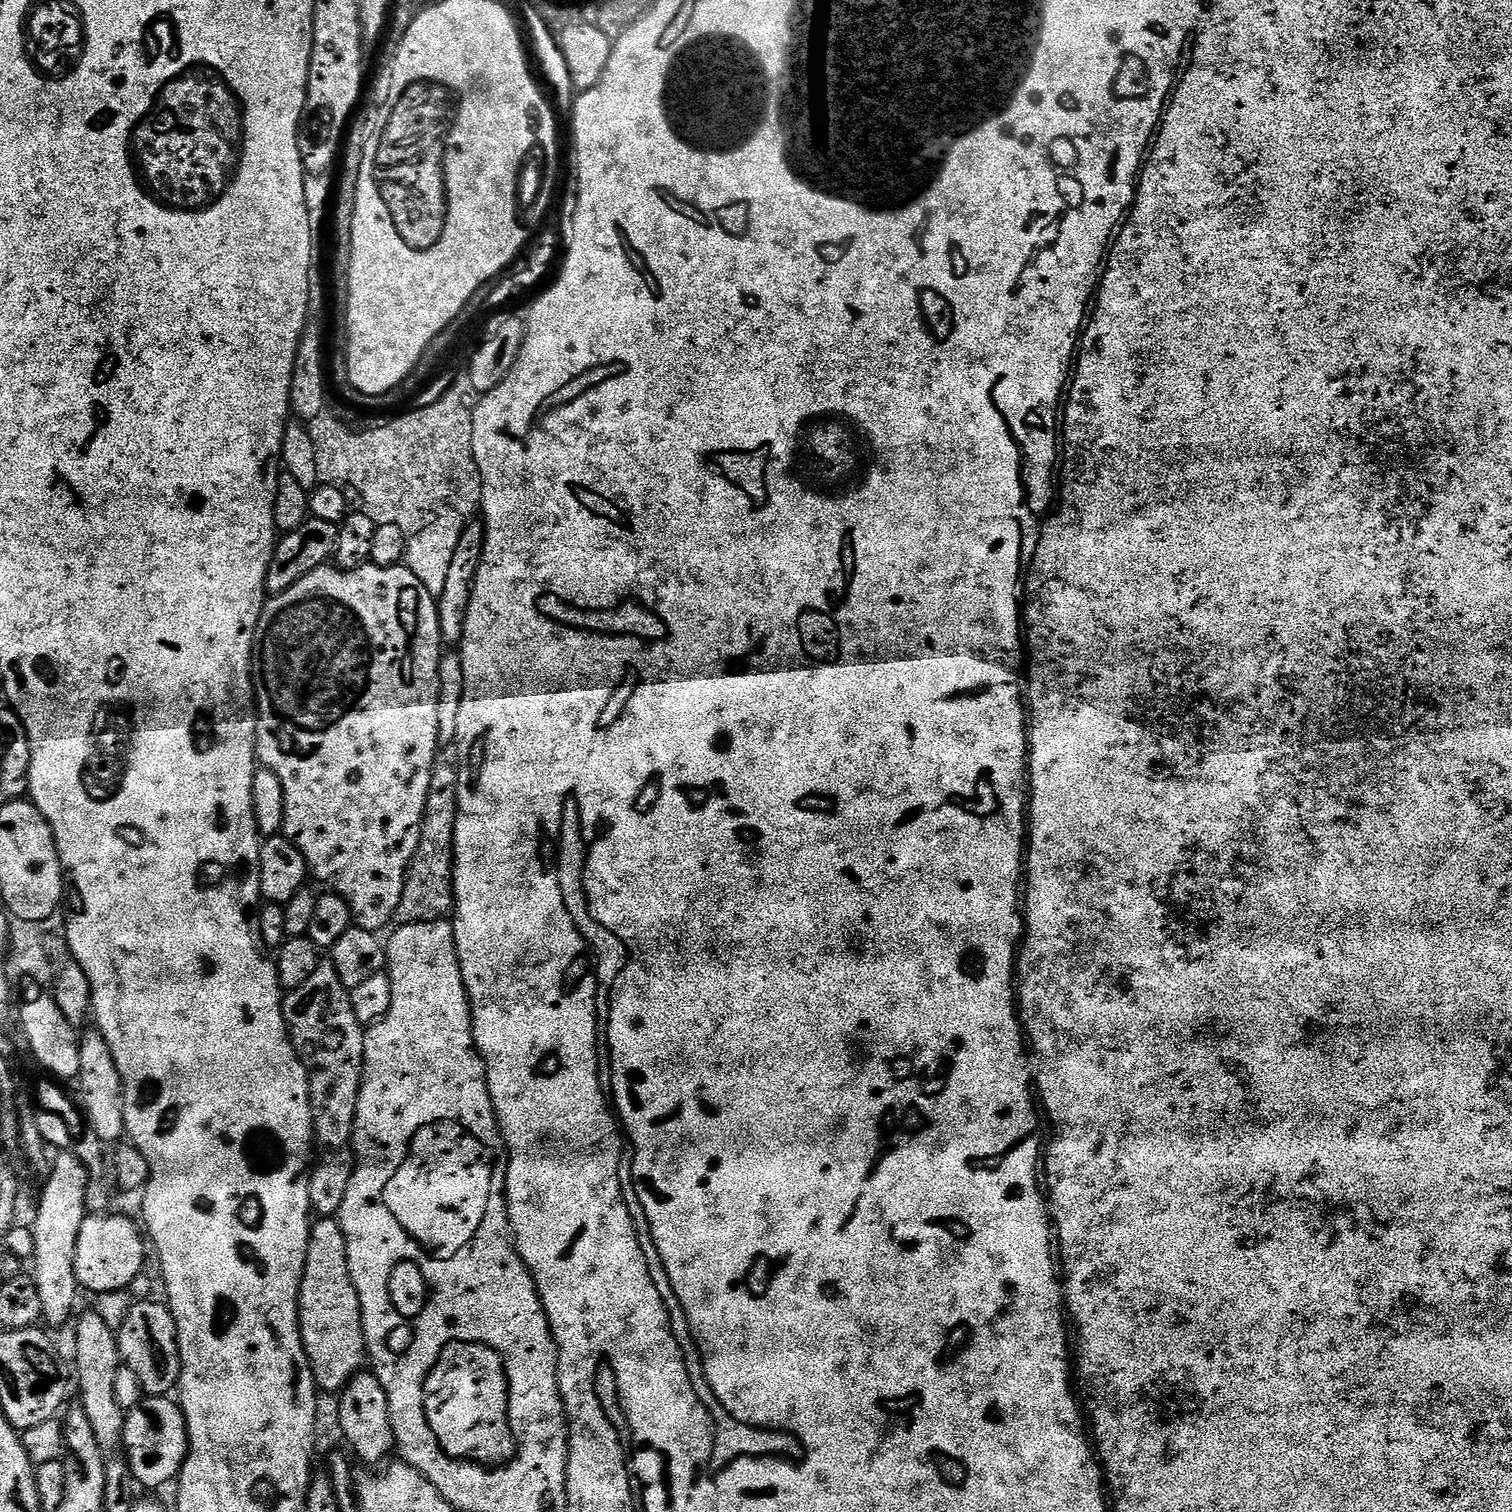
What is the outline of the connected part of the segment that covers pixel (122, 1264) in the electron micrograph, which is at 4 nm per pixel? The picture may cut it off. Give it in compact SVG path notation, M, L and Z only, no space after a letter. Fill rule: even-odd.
M89 1214L84 1217L82 1230L78 1230L78 1246L74 1258L76 1283L89 1294L131 1289L134 1278L145 1271L146 1236L141 1225L137 1221L136 1225L128 1216L108 1215Z

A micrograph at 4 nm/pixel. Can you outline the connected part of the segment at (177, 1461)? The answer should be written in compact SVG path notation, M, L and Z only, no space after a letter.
M149 1396L140 1401L136 1408L127 1409L124 1430L124 1448L128 1452L129 1466L134 1470L134 1478L145 1489L160 1488L177 1479L184 1459L188 1457L188 1427L184 1421L184 1411L179 1403L168 1396Z

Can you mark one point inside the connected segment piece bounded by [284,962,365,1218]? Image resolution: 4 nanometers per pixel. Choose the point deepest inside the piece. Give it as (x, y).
(326, 1033)

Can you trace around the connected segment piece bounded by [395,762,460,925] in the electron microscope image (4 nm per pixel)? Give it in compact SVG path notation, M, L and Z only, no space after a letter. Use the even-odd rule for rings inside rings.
M440 762L432 769L430 794L424 811L422 834L418 842L418 850L408 868L408 876L404 879L402 898L398 902L396 911L395 923L397 925L434 922L445 919L453 911L454 826L458 818L460 773L457 765L452 764Z

